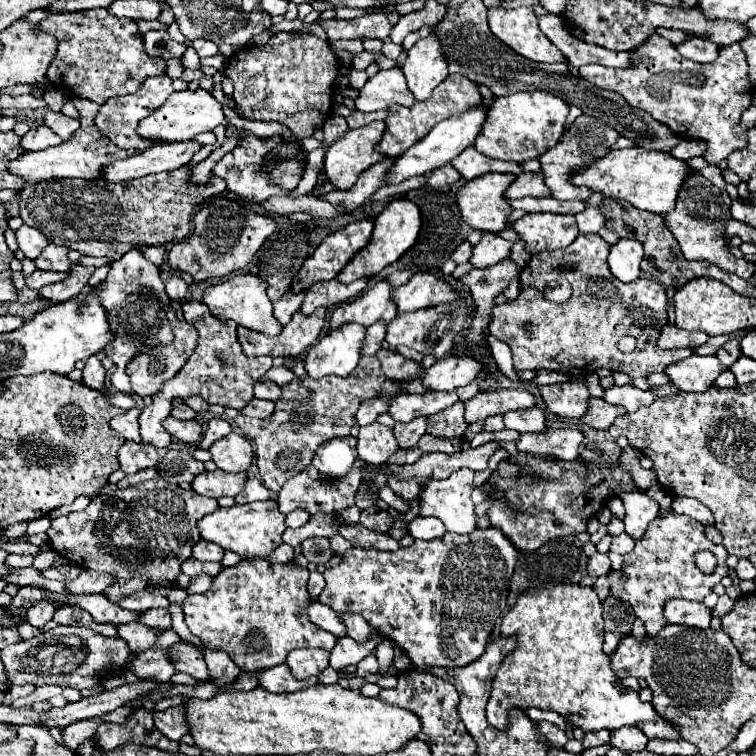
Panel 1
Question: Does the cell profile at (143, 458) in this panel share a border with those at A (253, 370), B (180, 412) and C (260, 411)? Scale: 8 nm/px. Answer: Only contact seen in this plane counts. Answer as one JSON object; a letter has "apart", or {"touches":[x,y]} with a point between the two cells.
{"A":{"touches":[151,444]},"B":"apart","C":"apart"}

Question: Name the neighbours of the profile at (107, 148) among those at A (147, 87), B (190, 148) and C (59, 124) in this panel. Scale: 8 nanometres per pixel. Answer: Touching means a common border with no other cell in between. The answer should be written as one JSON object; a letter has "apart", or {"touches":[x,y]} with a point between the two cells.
{"A":{"touches":[108,137]},"B":{"touches":[116,161]},"C":{"touches":[76,131]}}

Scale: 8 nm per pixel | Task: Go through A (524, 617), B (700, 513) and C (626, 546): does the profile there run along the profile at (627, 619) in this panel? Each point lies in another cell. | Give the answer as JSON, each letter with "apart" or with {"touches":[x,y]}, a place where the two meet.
{"A":{"touches":[604,631]},"B":"apart","C":"apart"}

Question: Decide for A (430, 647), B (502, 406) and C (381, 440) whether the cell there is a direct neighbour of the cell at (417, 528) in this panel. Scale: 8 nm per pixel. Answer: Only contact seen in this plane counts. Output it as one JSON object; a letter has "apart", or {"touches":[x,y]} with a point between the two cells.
{"A":{"touches":[431,539]},"B":"apart","C":"apart"}

